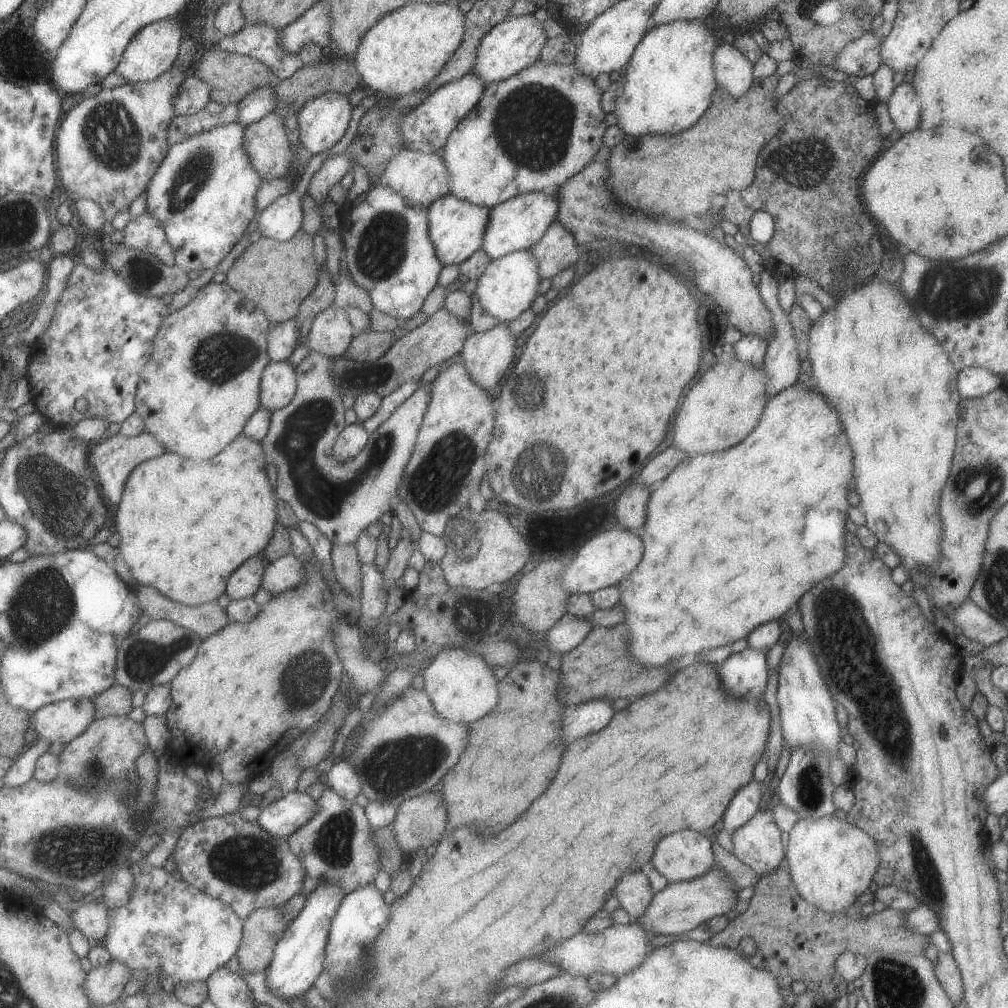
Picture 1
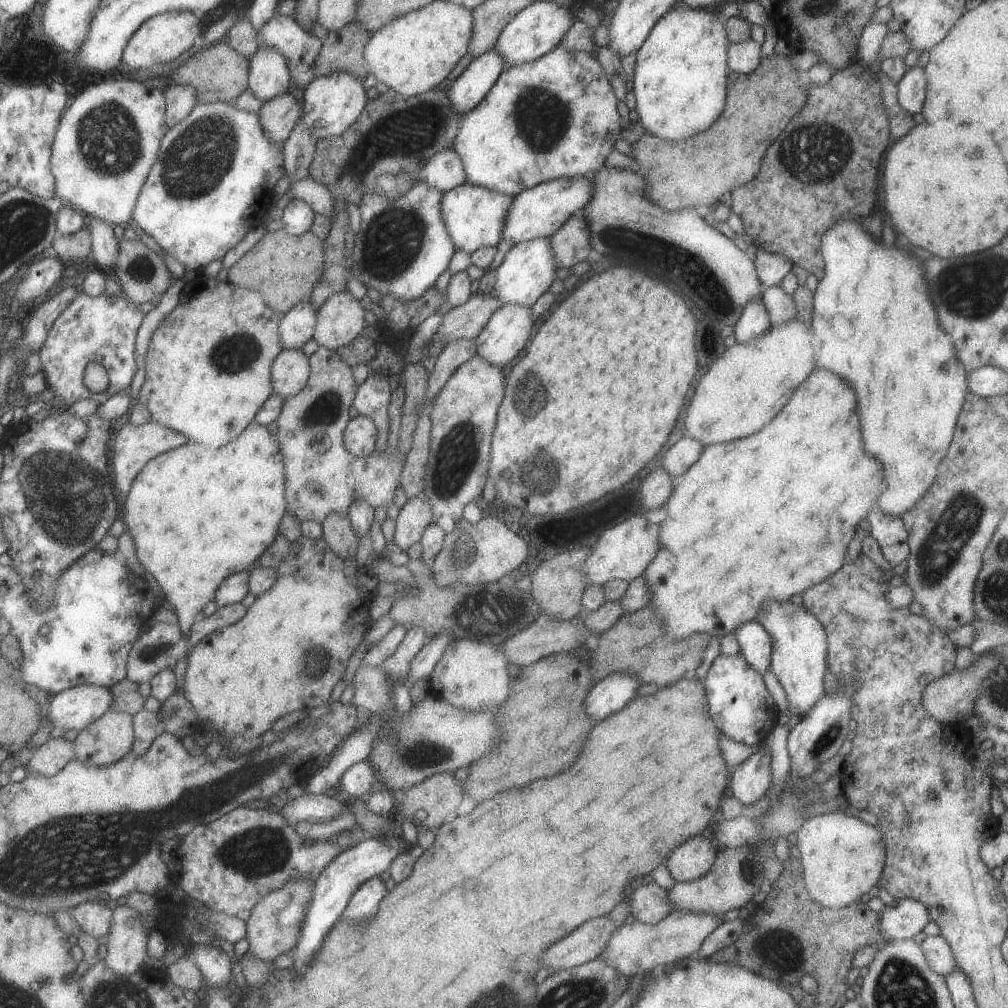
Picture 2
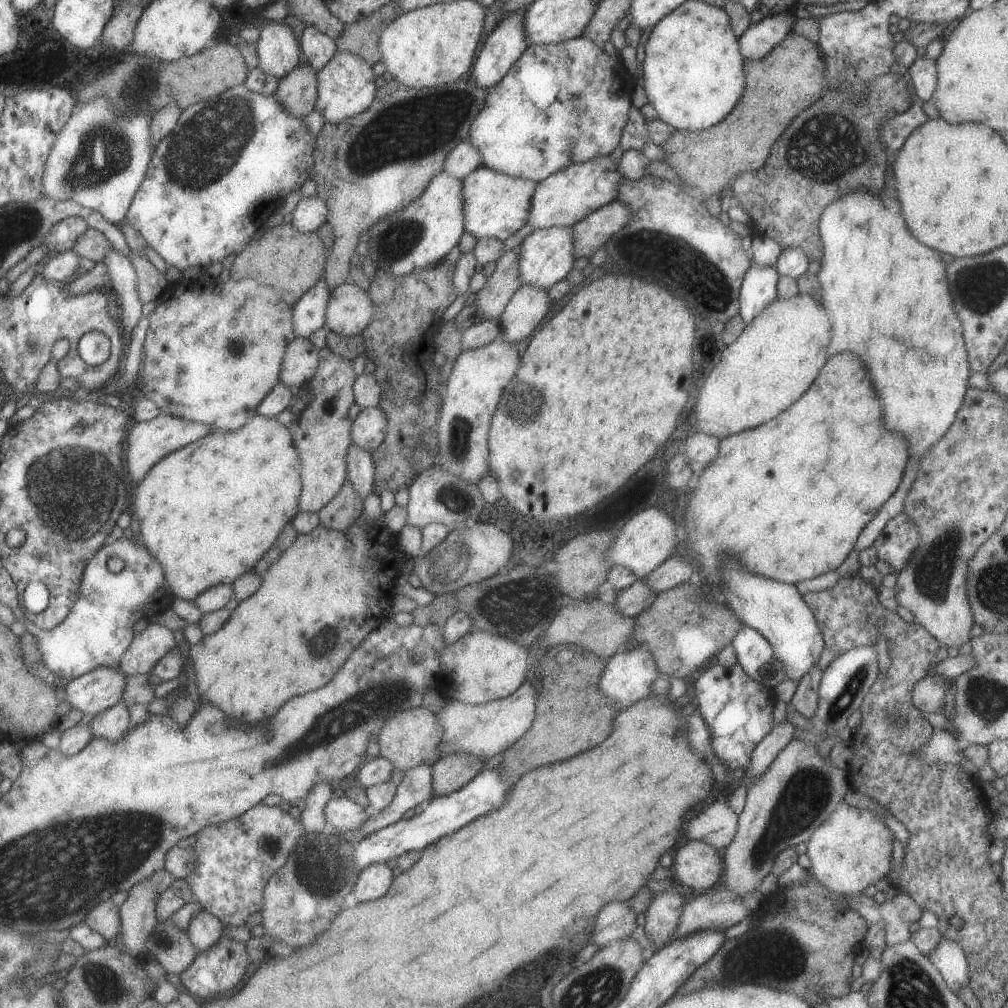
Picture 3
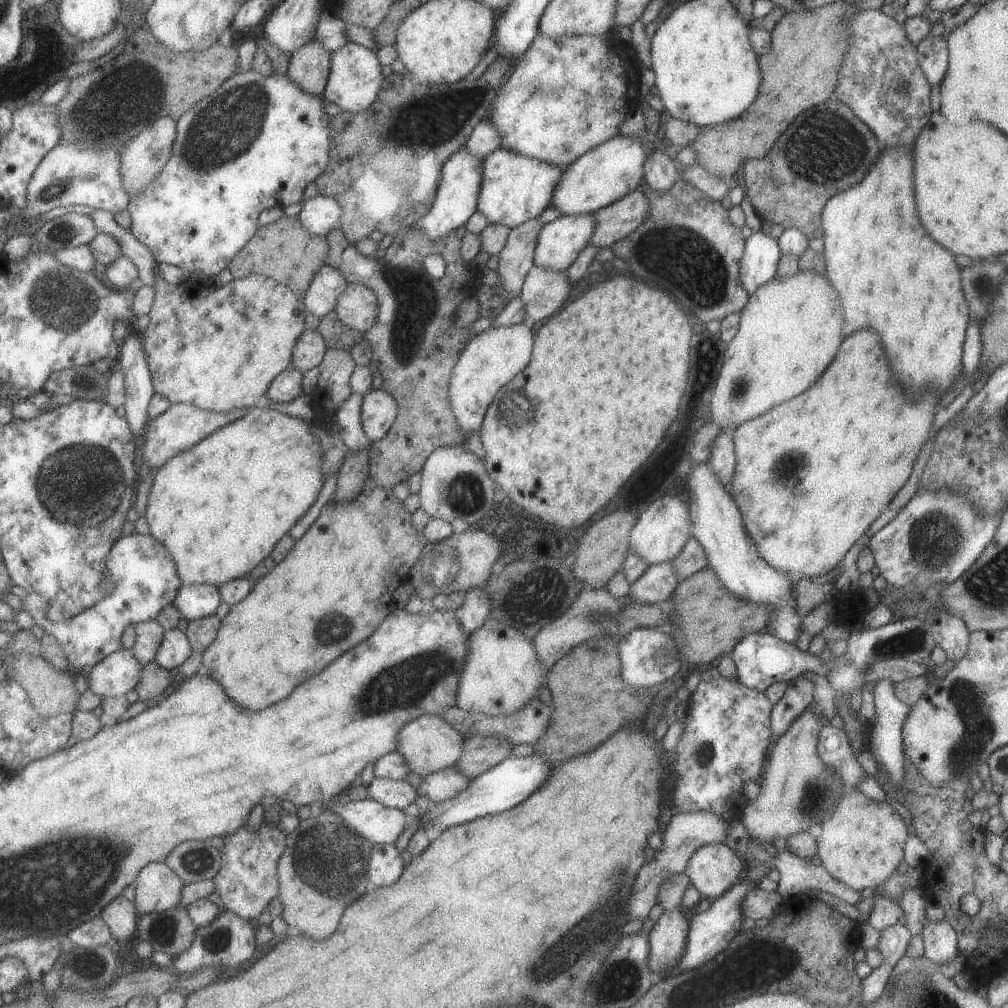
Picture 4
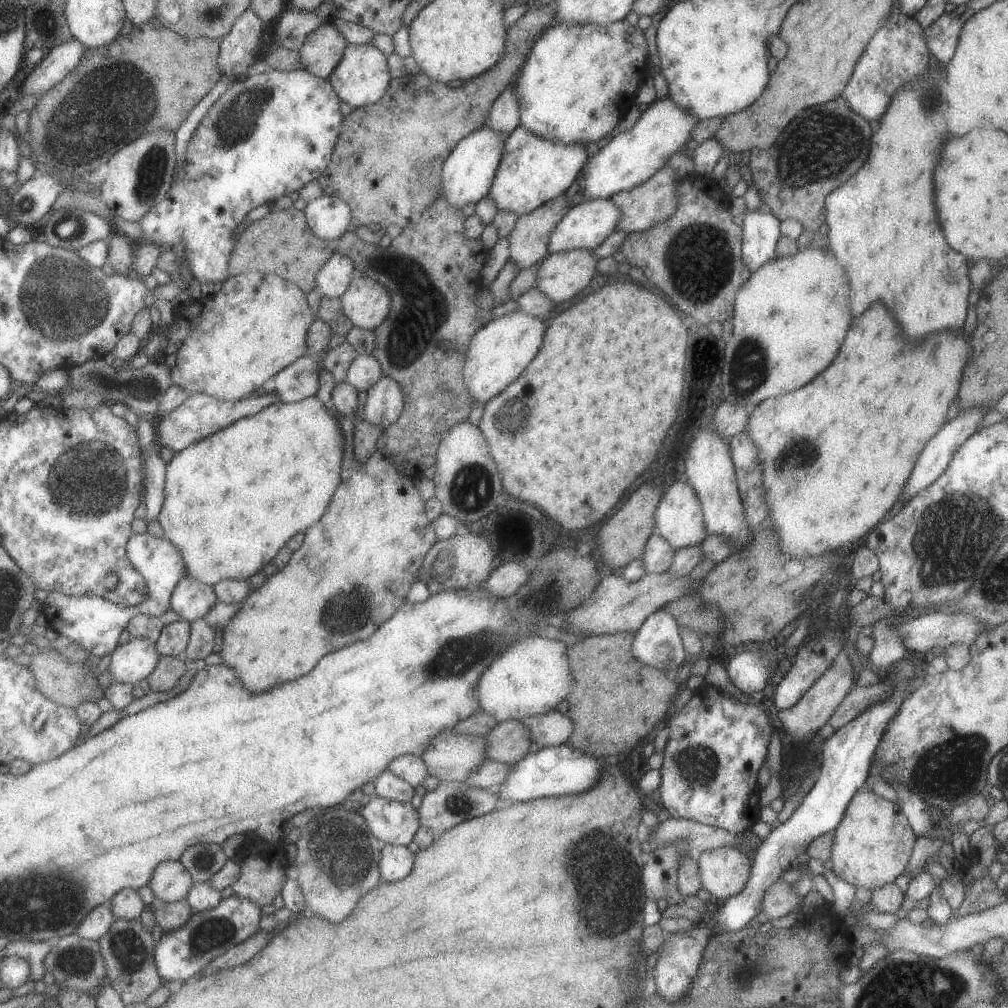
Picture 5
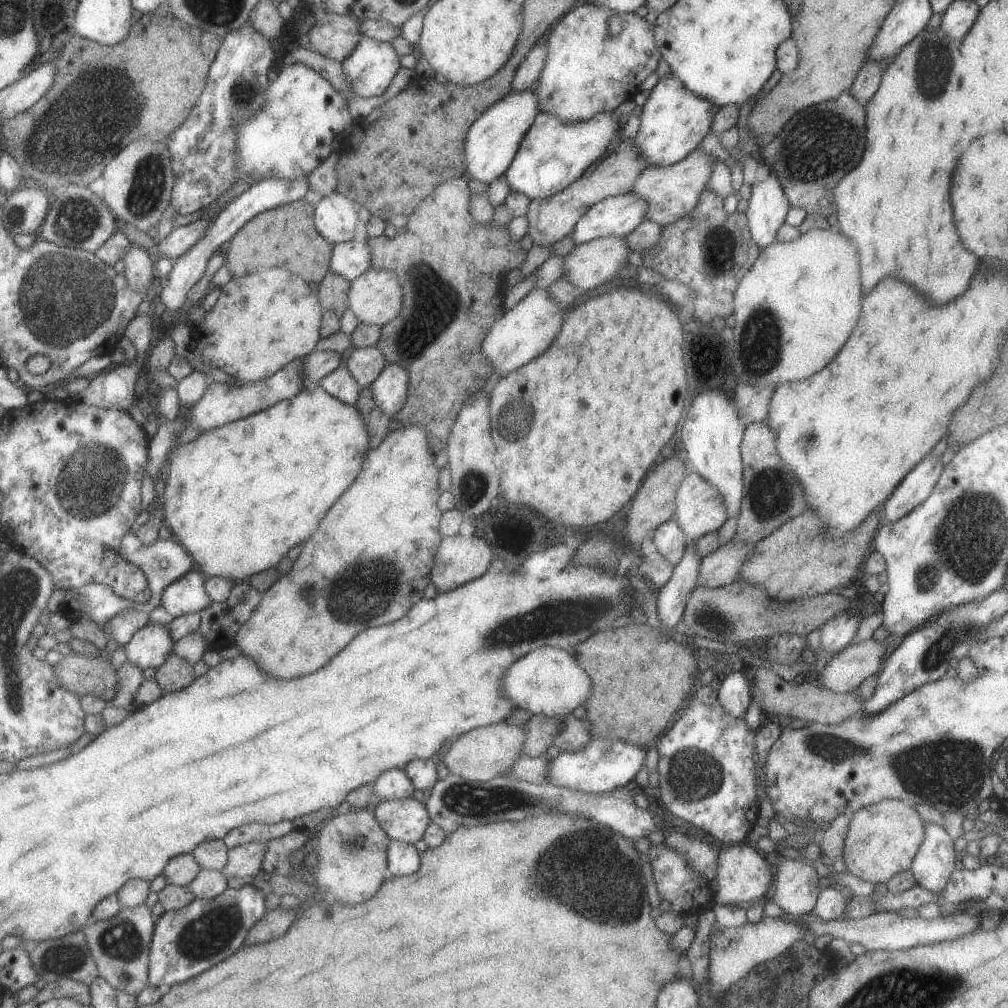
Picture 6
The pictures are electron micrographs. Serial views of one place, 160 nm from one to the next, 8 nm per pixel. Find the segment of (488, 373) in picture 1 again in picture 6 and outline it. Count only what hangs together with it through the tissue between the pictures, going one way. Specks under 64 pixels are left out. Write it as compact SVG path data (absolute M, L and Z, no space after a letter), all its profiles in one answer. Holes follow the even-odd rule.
M623 237L596 238L576 244L563 256L560 277L585 293L610 281L625 266L629 253Z

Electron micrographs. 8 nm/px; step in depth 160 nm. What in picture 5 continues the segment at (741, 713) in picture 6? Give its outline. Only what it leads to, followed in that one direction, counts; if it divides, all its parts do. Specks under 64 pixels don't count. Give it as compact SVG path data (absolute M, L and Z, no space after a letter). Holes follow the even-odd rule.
M774 643L759 645L757 653L739 649L727 666L727 678L743 694L759 692L766 685L771 669L779 665L780 659L787 662L789 656L783 654L781 647Z

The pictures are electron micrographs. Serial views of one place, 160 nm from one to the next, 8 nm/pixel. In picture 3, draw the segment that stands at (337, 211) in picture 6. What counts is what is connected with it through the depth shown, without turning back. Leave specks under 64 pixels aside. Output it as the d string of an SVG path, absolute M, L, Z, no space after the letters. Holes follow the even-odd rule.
M303 197L297 200L290 215L290 225L298 233L316 232L326 222L327 208L318 197Z

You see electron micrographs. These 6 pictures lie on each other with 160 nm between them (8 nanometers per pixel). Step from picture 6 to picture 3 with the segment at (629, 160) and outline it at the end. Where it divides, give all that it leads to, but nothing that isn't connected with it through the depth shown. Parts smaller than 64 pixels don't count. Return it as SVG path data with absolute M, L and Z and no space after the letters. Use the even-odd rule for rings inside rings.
M520 244L503 253L496 261L493 274L486 278L485 284L474 294L475 300L472 306L476 308L476 314L483 316L484 320L499 317L505 309L505 304L520 285L519 251Z

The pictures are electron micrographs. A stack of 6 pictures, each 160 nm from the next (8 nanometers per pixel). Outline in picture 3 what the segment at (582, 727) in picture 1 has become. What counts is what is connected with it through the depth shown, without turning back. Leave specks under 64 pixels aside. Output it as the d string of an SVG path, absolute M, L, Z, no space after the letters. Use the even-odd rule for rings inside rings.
M638 644L626 651L616 652L605 660L598 687L601 694L610 698L617 706L629 708L633 702L651 696L651 687L658 674L654 656L647 645Z

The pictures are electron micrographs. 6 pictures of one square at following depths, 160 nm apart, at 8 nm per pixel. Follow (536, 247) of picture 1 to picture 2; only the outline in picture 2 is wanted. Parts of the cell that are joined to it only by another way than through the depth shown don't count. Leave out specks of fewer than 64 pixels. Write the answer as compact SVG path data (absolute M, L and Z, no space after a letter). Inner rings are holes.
M580 212L569 216L563 226L551 237L553 264L558 271L571 269L578 263L587 260L591 246L587 222Z

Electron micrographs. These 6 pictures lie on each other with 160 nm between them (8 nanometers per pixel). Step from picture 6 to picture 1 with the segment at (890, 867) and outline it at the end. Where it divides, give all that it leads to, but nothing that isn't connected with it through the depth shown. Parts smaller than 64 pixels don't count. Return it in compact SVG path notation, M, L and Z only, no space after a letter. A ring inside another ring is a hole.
M825 815L818 819L800 818L788 832L784 843L787 870L795 890L805 902L826 913L836 913L852 905L867 890L872 876L879 866L879 855L875 841L858 826L850 825L845 819Z

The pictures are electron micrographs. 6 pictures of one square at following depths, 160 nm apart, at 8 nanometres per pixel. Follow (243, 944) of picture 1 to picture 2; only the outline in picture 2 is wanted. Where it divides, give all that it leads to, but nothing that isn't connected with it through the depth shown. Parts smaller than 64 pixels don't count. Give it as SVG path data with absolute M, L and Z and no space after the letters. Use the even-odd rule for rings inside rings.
M312 878L287 880L287 884L269 892L253 906L249 918L245 920L244 937L249 946L248 951L253 956L257 956L259 960L271 962L277 956L292 951L299 938L299 932L301 932L305 910L307 910L309 898L311 898L311 888L313 888Z

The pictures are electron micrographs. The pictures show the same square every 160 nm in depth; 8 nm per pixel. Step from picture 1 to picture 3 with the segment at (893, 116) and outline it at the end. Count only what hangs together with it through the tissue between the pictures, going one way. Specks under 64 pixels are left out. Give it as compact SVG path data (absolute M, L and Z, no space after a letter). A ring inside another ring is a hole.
M925 55L915 57L908 67L908 82L911 94L917 95L922 101L930 100L936 87L936 62Z

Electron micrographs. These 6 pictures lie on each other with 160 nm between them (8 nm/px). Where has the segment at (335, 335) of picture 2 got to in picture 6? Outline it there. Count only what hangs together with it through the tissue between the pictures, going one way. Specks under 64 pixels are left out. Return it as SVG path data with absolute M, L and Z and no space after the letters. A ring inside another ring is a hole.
M370 268L349 284L347 308L363 325L383 327L401 310L401 286L393 272Z

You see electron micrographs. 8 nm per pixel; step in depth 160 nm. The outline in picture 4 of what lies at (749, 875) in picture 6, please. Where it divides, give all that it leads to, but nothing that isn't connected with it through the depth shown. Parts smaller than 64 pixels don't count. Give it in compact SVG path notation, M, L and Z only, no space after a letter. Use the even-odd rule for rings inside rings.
M725 843L701 845L687 861L684 873L702 898L715 899L733 885L747 866Z

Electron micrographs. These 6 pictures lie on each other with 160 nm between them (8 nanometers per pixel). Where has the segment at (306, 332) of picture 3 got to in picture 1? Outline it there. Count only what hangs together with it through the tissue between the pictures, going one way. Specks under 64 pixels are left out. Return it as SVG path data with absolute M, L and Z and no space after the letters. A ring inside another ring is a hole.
M295 319L270 324L267 330L266 352L269 362L285 361L297 346L299 328Z

